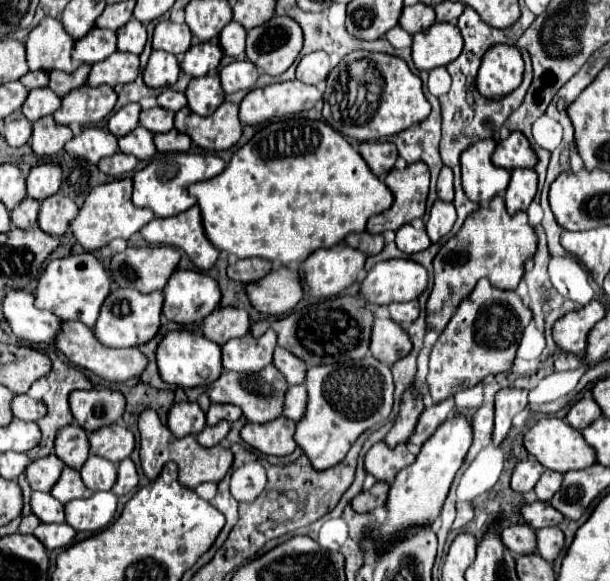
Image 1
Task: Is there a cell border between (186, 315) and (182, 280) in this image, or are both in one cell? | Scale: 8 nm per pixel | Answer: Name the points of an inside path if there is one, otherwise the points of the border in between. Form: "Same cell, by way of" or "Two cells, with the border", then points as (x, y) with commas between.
Same cell, by way of (188, 291)

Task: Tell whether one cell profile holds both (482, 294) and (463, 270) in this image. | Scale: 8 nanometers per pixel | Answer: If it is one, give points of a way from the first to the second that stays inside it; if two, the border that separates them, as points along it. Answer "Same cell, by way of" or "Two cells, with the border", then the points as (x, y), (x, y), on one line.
Two cells, with the border (451, 319), (461, 301), (464, 301), (465, 297), (468, 297), (473, 292), (475, 285), (482, 278), (487, 278), (495, 289), (516, 291)

